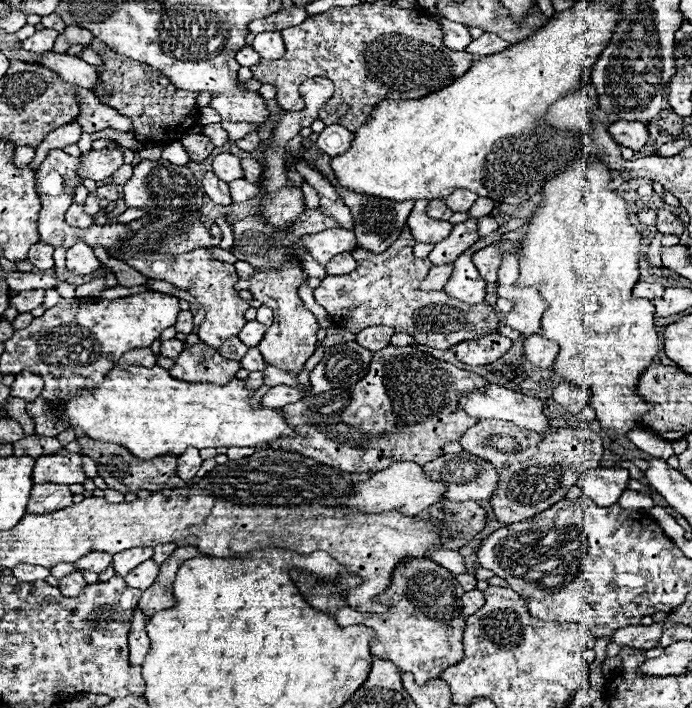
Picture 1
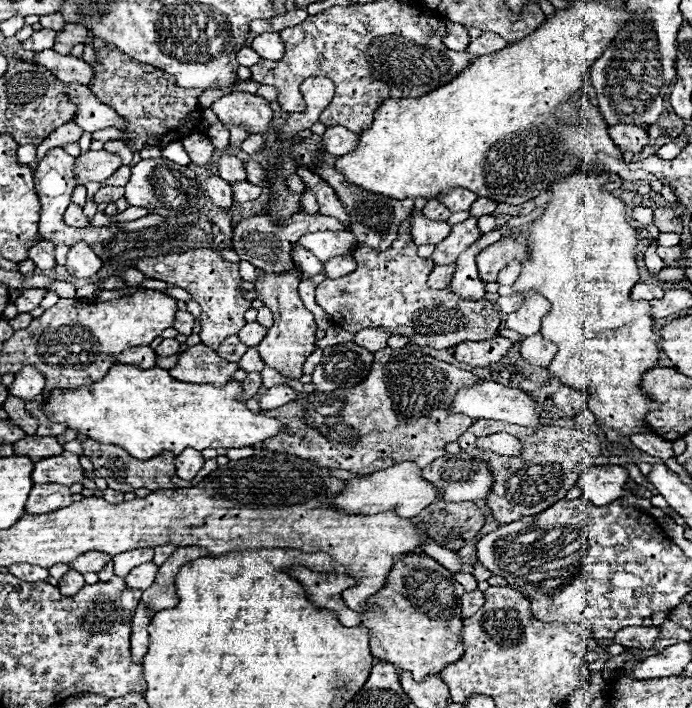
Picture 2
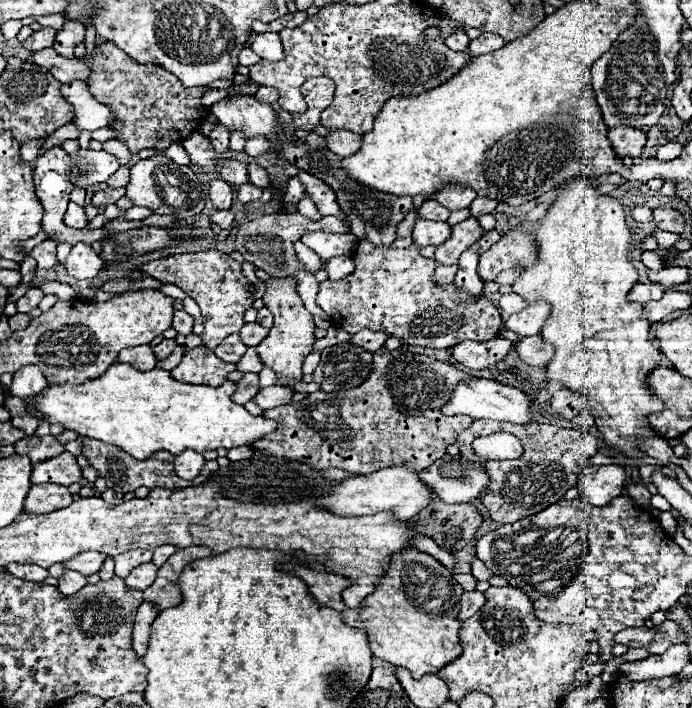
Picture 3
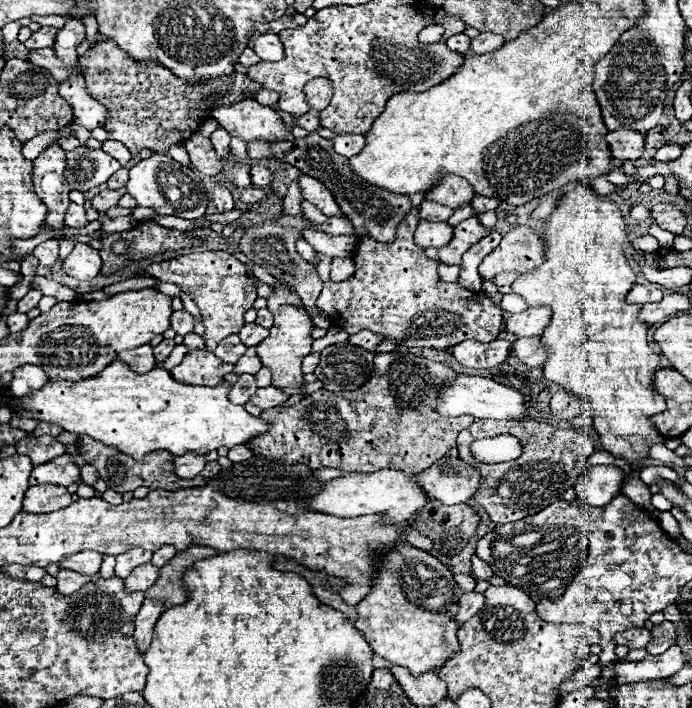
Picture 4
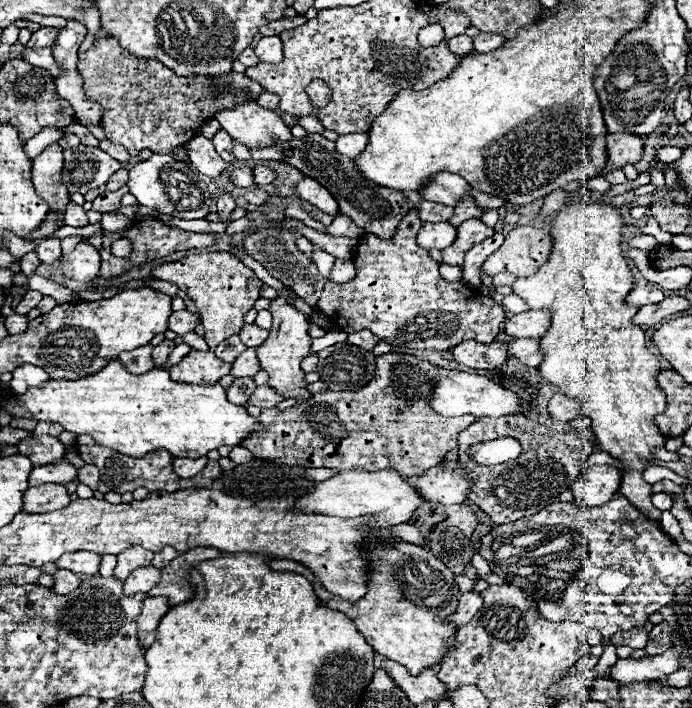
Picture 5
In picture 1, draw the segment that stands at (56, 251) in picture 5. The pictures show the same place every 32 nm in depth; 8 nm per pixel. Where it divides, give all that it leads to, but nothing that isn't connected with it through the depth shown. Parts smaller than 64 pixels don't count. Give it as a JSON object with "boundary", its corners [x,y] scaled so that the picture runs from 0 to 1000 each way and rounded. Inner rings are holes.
{"boundary":[[[55,342],[49,345],[43,353],[40,353],[40,367],[49,373],[49,379],[55,381],[69,381],[69,379],[78,379],[78,347],[66,345],[66,342]]]}

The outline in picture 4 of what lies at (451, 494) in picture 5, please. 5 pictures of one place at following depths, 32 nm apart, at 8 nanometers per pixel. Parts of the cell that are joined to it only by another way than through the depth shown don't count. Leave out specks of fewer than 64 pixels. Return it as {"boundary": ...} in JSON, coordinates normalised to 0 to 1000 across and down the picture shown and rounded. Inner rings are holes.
{"boundary":[[[642,644],[624,661],[601,669],[601,684],[616,695],[621,706],[636,706],[639,712],[671,712],[682,703],[694,684],[694,669],[679,664],[665,647]]]}

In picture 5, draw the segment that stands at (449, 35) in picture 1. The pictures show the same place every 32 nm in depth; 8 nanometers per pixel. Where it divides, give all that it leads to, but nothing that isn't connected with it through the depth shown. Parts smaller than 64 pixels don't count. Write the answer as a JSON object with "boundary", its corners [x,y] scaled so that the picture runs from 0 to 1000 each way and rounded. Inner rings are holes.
{"boundary":[[[668,48],[668,51],[662,51],[662,54],[653,54],[653,56],[647,59],[647,71],[650,71],[653,76],[659,76],[659,79],[673,79],[673,76],[682,73],[682,54],[673,51],[673,48]]]}

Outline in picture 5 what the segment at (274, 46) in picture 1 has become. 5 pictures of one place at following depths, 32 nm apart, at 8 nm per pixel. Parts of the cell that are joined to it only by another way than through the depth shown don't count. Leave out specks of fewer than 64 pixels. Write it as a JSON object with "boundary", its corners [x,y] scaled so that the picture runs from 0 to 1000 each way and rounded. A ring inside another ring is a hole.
{"boundary":[[[382,51],[370,59],[367,73],[376,82],[376,88],[402,90],[408,85],[408,59],[402,51]]]}

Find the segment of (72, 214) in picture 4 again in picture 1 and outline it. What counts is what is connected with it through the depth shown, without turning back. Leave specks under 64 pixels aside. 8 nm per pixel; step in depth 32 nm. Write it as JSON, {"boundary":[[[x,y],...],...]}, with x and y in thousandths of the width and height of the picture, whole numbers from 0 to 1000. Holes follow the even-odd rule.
{"boundary":[[[104,288],[98,297],[95,297],[95,316],[101,319],[110,319],[110,322],[127,322],[133,319],[133,305],[121,302],[118,291],[116,288]]]}

